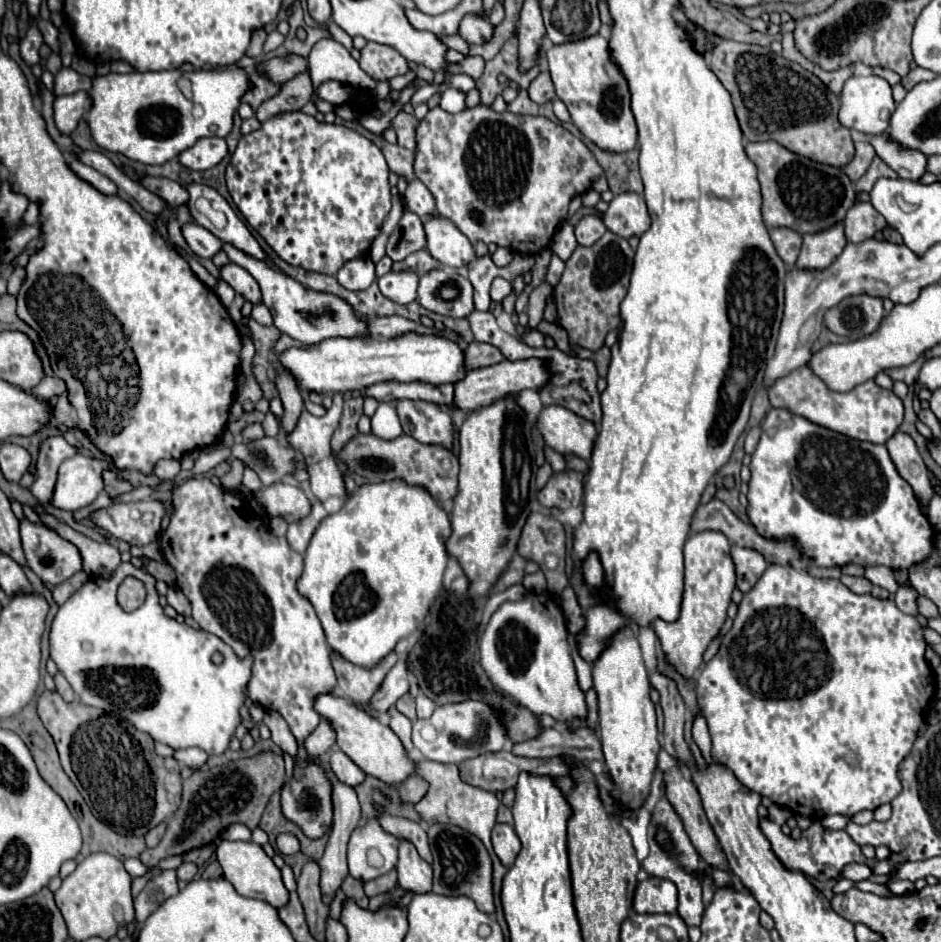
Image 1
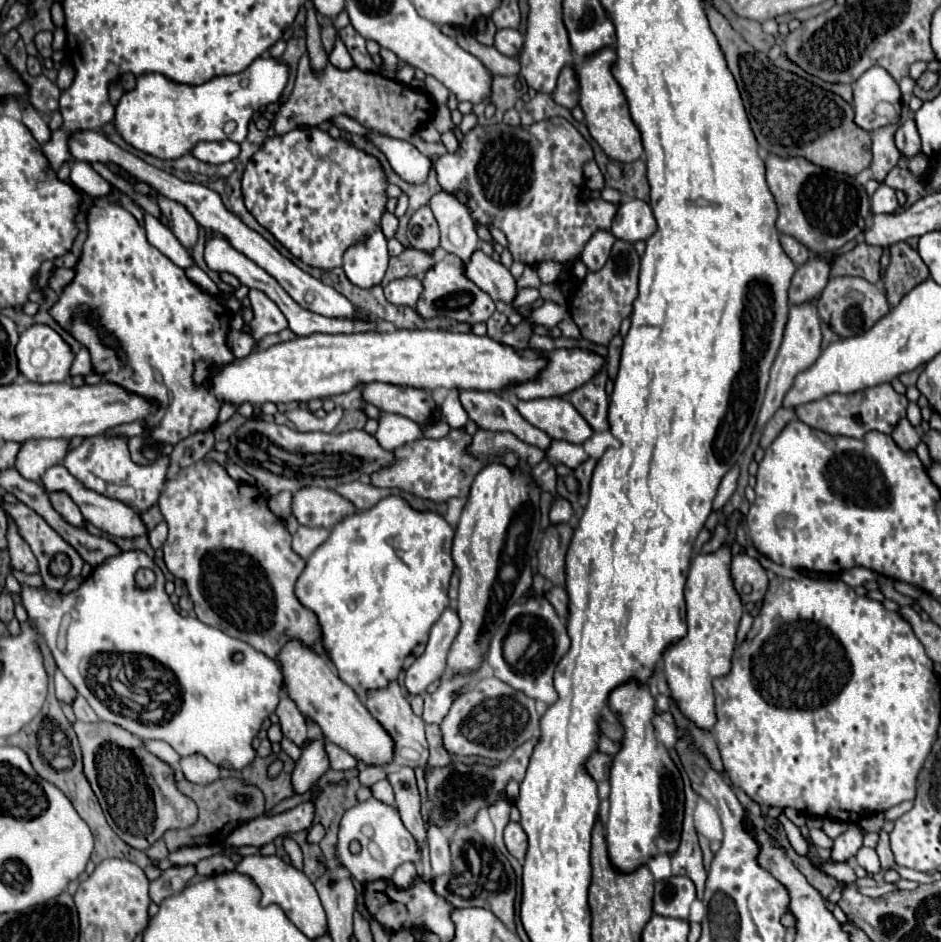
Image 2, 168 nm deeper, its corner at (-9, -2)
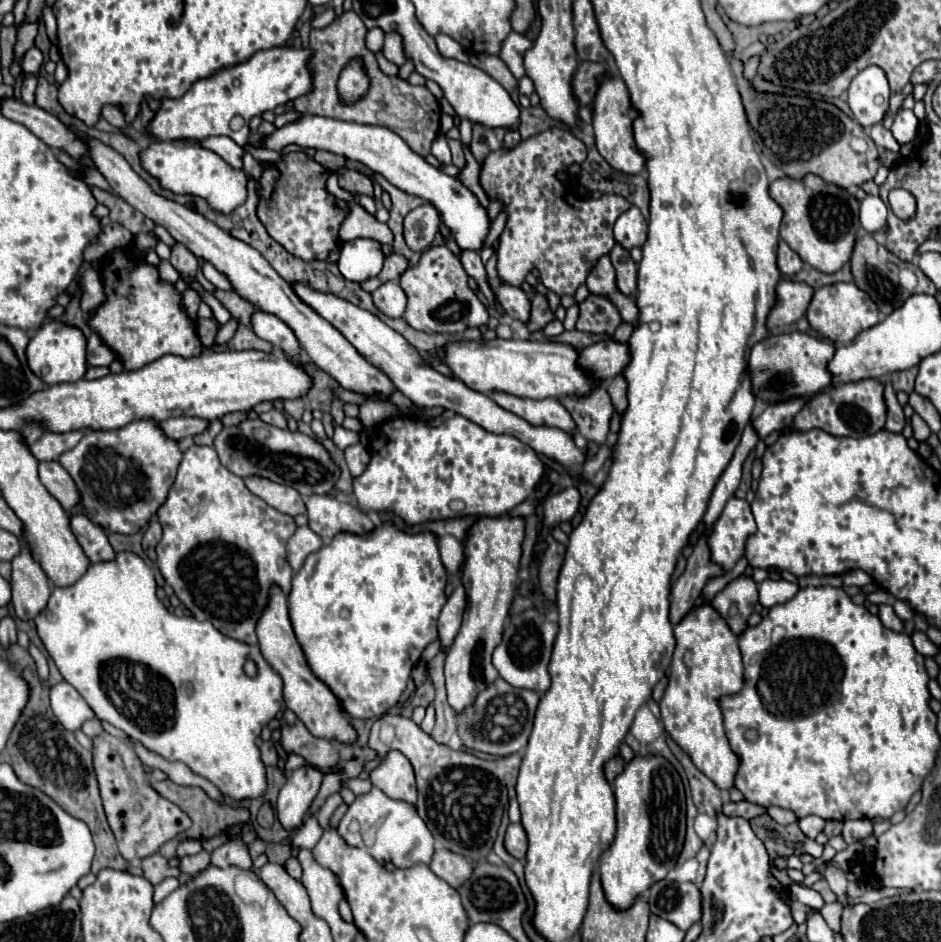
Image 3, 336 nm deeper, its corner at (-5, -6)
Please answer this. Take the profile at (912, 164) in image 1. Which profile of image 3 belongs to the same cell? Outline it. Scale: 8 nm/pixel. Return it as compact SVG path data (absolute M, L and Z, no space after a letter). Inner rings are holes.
M900 108L892 124L892 134L898 140L898 144L912 142L916 138L916 130L918 130L918 118L914 116L914 112Z

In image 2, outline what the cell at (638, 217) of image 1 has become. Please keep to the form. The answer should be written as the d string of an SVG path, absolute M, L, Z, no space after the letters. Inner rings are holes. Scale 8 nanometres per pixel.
M628 200L622 202L614 222L612 222L612 234L626 242L638 242L646 240L656 232L656 220L650 210L650 206L644 200Z

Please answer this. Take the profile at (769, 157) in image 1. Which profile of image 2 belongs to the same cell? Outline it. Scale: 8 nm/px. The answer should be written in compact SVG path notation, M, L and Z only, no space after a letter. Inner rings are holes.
M768 154L766 180L778 204L776 228L802 240L812 252L824 254L840 250L846 242L862 234L870 214L870 202L864 186L854 176L820 168L800 156L780 158Z

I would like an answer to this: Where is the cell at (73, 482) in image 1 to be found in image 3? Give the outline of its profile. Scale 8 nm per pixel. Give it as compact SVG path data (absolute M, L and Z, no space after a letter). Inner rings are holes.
M142 418L118 430L88 430L58 462L80 490L80 502L72 514L84 514L108 532L136 534L164 504L182 462L182 450L178 440L164 434L160 422Z

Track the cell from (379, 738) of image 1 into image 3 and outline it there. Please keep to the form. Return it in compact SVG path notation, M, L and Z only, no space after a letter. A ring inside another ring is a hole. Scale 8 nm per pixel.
M272 586L268 592L268 604L264 606L258 622L256 622L256 634L258 634L258 646L262 656L268 660L268 664L280 674L284 682L284 700L286 706L306 724L306 728L314 736L322 736L328 740L338 740L338 742L354 742L356 732L348 722L346 712L338 708L338 700L334 700L334 694L322 684L308 668L304 652L294 636L290 618L288 618L288 606L286 606L286 594L278 588Z

